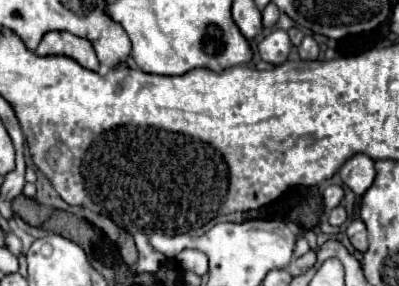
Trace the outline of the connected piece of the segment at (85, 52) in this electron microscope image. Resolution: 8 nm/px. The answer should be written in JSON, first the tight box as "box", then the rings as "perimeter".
{"box":[36,32,100,72],"perimeter":[[[46,32],[36,48],[36,54],[62,54],[74,58],[88,70],[98,72],[100,68],[92,42],[70,32]]]}

